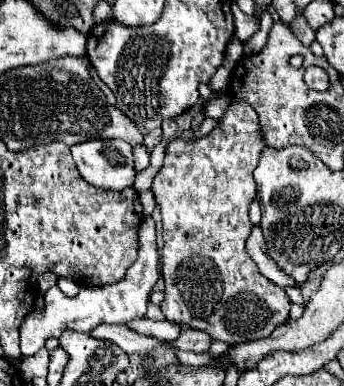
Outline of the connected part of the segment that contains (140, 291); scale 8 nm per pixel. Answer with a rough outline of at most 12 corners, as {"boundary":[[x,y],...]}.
{"boundary":[[152,217],[140,225],[138,259],[124,279],[44,293],[20,327],[22,353],[66,329],[144,317],[160,277]]}

